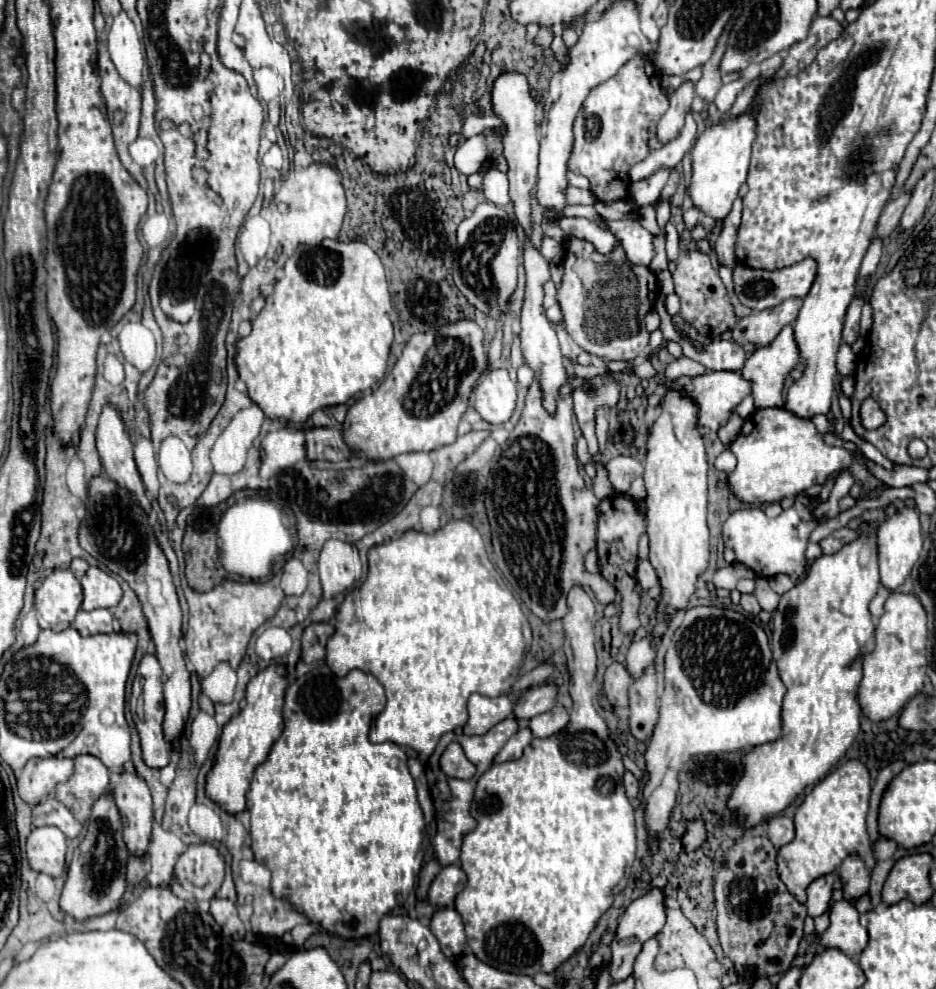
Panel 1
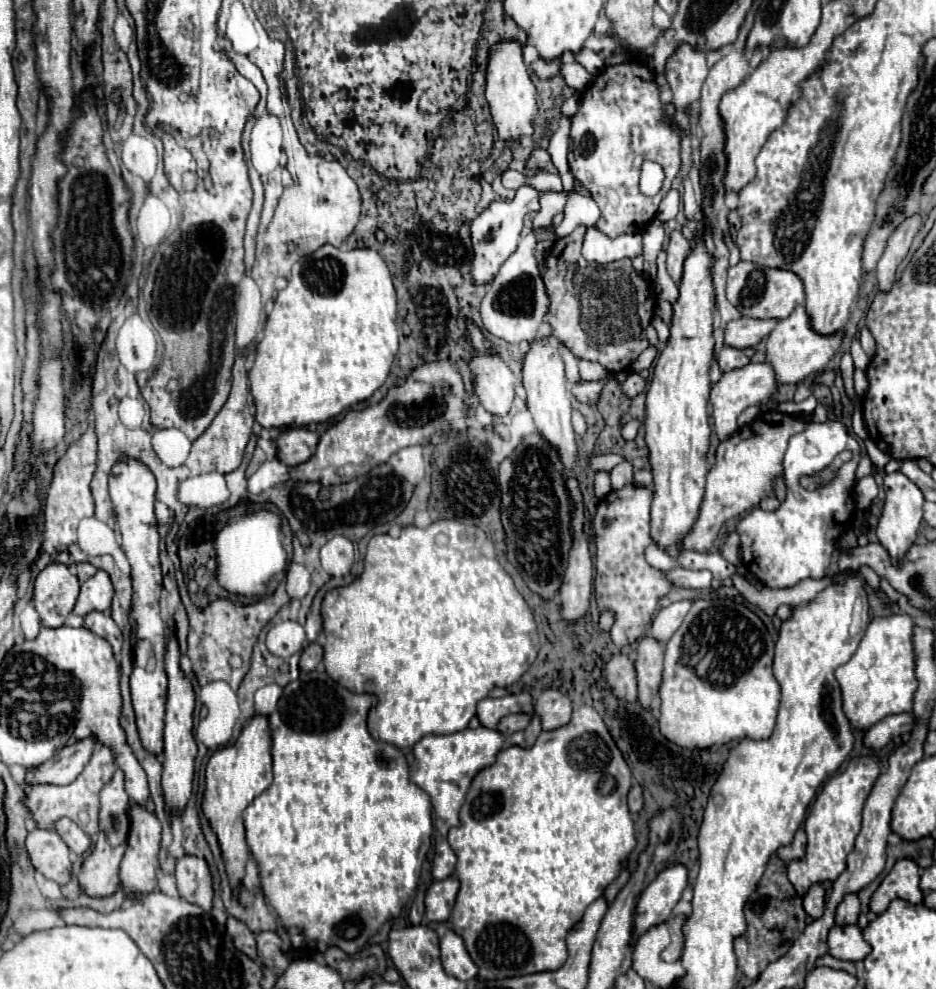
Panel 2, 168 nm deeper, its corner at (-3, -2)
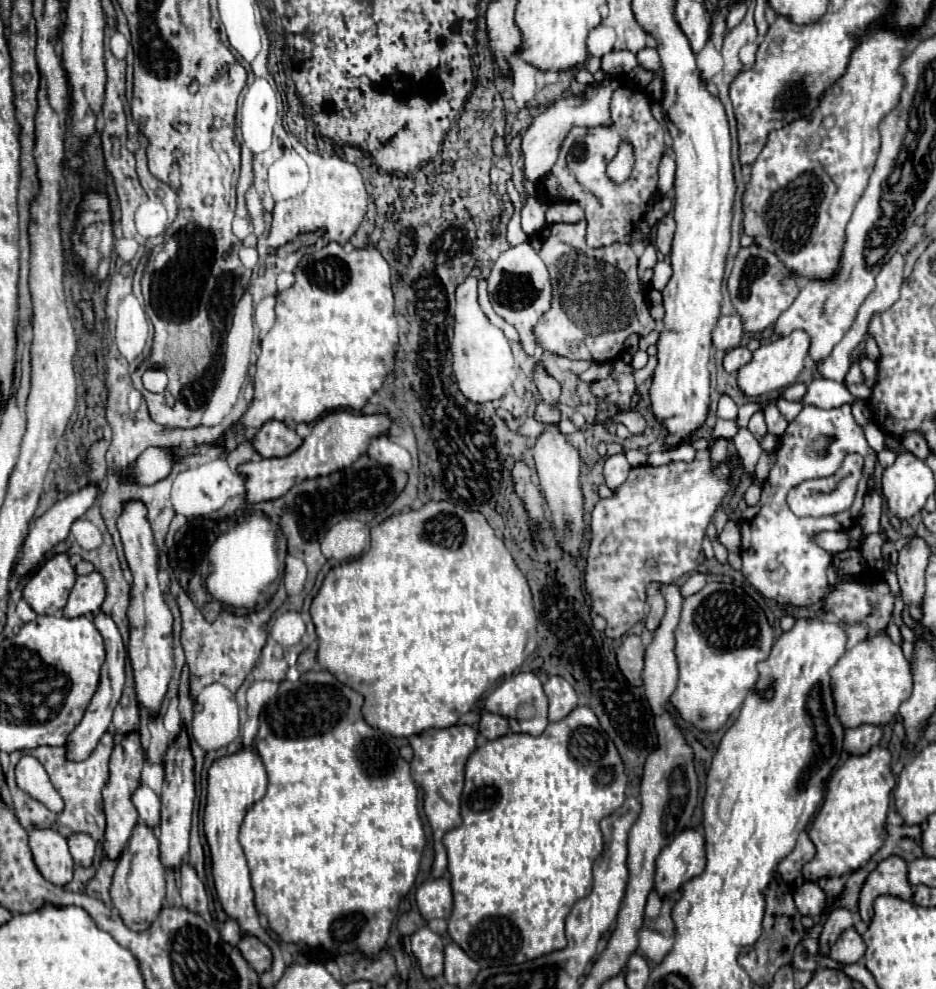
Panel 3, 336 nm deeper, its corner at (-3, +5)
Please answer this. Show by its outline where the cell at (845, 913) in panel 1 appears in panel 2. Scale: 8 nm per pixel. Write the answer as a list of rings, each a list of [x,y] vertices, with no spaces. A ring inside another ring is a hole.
[[[833,926],[827,944],[829,944],[829,954],[837,960],[859,962],[871,952],[871,946],[863,940],[859,926],[843,926],[843,928]]]

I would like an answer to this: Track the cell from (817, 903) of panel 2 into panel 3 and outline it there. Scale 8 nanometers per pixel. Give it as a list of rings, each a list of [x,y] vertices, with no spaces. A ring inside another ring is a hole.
[[[805,881],[801,887],[797,887],[793,897],[801,915],[817,917],[825,907],[825,891],[813,881]]]

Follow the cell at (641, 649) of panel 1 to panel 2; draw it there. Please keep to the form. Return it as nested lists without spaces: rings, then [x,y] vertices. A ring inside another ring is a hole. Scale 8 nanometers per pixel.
[[[679,600],[669,604],[667,608],[659,610],[659,614],[655,616],[653,624],[651,624],[651,636],[657,638],[659,642],[667,642],[671,638],[671,634],[675,634],[675,630],[681,626],[685,614],[691,608],[691,600]]]

